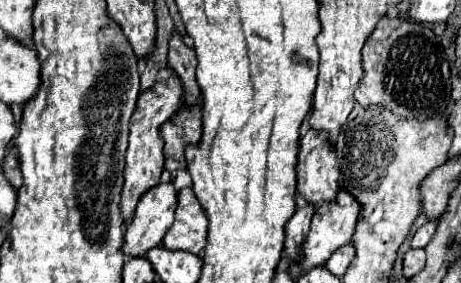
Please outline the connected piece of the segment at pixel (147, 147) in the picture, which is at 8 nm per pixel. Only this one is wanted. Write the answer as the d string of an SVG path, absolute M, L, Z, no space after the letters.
M171 71L167 81L159 81L147 91L139 95L137 109L131 117L131 131L129 131L129 147L127 147L127 165L125 165L125 185L121 193L121 213L125 223L131 223L135 205L143 193L147 193L151 187L159 185L161 173L163 173L163 153L161 153L161 125L181 109L183 101L183 89L181 79Z

